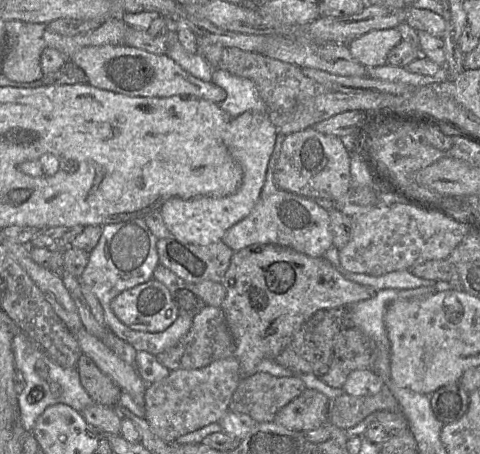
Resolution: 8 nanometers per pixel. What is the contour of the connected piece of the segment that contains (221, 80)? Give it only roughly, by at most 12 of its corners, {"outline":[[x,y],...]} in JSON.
{"outline":[[217,68],[210,82],[225,90],[219,105],[231,119],[266,113],[251,80]]}

